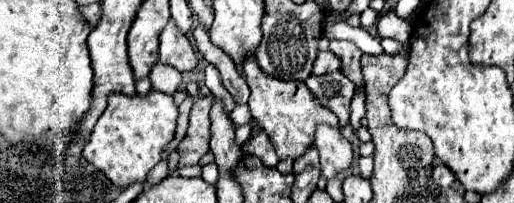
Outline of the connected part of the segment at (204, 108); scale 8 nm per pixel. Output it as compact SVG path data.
M212 95L198 97L190 111L190 125L180 141L180 165L196 165L202 155L208 153L210 143L210 107L214 103Z

